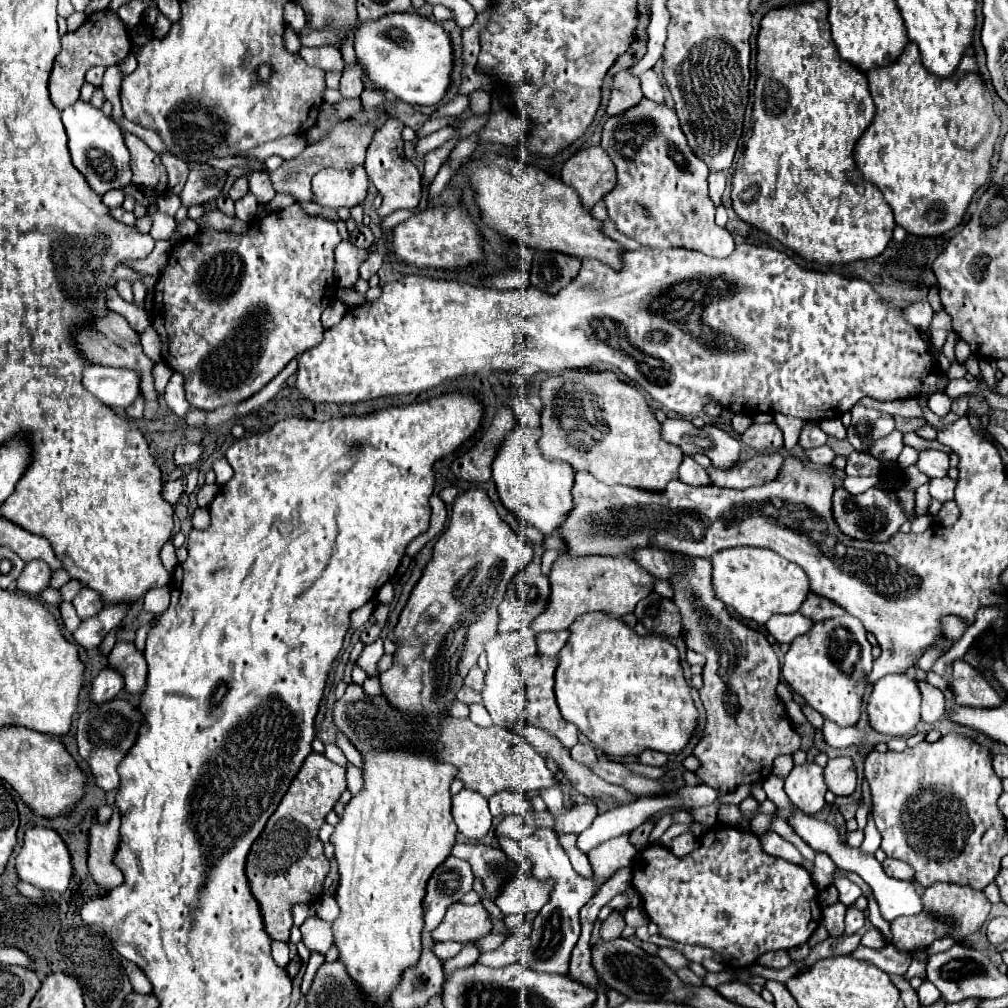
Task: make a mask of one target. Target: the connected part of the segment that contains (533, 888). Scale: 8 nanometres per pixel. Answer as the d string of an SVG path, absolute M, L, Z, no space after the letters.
M519 871L513 879L509 879L497 899L495 905L501 909L503 915L509 913L531 913L531 911L539 911L551 897L553 891L553 881L541 881L535 879L529 871Z

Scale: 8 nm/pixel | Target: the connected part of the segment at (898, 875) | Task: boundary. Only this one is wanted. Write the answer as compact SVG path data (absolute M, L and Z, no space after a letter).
M885 859L883 861L883 867L885 867L885 873L893 879L901 879L901 881L915 881L915 871L913 867L909 867L907 863L903 861L897 861L897 859Z

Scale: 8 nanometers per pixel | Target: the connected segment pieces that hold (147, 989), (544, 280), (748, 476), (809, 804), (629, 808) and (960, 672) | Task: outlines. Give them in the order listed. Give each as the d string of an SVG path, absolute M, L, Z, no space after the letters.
M139 969L131 971L129 979L131 979L131 985L133 985L135 993L139 993L139 995L151 995L151 993L153 993L153 991L151 991L151 983L149 983L149 979L147 979L145 973L141 973Z
M537 251L533 257L529 281L539 291L557 295L557 291L567 287L579 275L579 269L581 269L579 259L555 251Z
M779 453L773 455L757 455L749 461L739 463L737 467L729 471L721 471L715 467L709 467L709 477L719 487L735 487L745 489L751 485L763 485L779 477L783 469L783 457Z
M817 763L795 765L785 779L785 793L799 811L815 815L825 805L827 785L823 781L823 769Z
M637 799L635 803L629 805L611 807L607 813L597 815L589 829L577 835L575 845L579 851L587 853L611 837L619 837L623 833L629 833L631 829L637 829L653 813L659 813L675 805L677 799Z
M961 659L953 663L953 675L949 683L955 691L955 703L959 705L993 709L1003 703L1003 697L985 681L985 677L973 671L973 667Z

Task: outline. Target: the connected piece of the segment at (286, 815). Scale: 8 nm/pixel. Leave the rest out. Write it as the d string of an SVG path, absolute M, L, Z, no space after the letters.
M311 753L289 785L285 799L267 821L259 839L253 843L247 857L247 877L253 895L261 905L267 933L275 941L289 941L293 905L317 901L323 893L323 881L331 863L323 855L323 843L317 835L325 823L325 815L333 809L345 789L345 767L329 761L321 753Z

